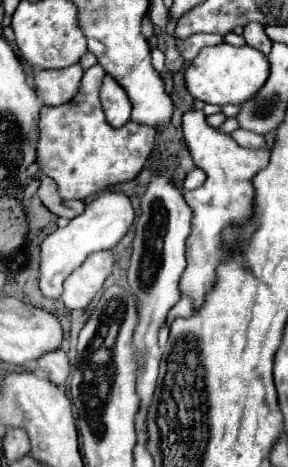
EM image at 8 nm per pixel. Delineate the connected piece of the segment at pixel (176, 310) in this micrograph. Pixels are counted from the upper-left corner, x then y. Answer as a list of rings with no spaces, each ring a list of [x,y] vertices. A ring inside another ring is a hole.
[[[181,296],[181,300],[171,308],[171,312],[167,316],[167,324],[171,324],[175,318],[185,316],[185,314],[193,314],[193,304],[191,304],[191,300],[187,296]]]

